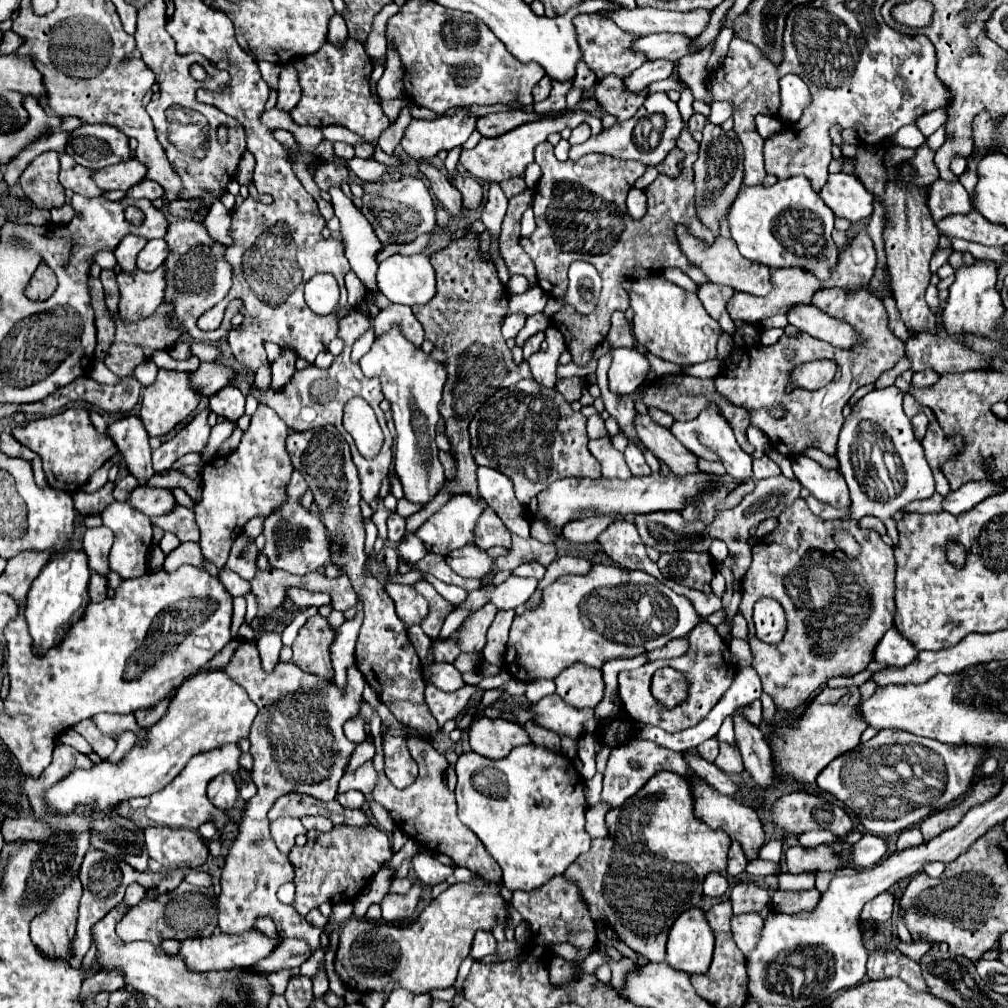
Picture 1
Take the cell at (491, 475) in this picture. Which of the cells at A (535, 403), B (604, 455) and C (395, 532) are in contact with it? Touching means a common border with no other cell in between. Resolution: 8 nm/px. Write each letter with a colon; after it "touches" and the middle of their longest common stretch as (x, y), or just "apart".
A: touches (508, 478)
B: apart
C: apart

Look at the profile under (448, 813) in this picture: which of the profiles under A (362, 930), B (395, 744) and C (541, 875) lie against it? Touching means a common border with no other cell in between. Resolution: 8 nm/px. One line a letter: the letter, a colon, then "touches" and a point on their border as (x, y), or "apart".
A: touches (486, 879)
B: touches (414, 762)
C: touches (477, 836)

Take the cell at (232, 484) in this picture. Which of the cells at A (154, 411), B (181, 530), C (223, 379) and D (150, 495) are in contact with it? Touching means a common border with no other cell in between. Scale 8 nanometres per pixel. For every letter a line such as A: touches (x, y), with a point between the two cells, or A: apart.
A: apart
B: touches (199, 532)
C: apart
D: apart

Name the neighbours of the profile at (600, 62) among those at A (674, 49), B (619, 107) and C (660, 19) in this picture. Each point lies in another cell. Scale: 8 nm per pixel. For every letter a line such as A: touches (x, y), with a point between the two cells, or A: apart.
A: touches (639, 50)
B: touches (612, 73)
C: touches (619, 26)

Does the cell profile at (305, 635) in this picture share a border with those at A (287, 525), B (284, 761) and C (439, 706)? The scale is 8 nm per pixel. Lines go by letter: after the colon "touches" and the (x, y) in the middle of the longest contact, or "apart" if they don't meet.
A: apart
B: touches (310, 672)
C: apart

